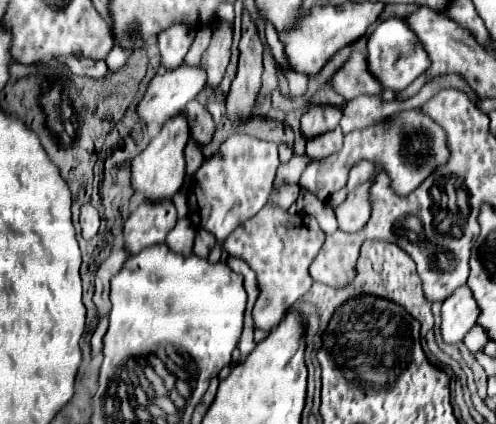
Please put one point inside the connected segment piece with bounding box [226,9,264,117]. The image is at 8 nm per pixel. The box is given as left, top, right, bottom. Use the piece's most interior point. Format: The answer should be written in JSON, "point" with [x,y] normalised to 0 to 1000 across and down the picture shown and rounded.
{"point":[494,203]}

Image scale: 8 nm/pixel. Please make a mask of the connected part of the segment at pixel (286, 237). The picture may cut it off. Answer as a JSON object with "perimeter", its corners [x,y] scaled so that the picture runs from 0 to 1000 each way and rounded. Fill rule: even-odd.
{"perimeter":[[[540,479],[524,502],[508,517],[492,521],[492,531],[476,535],[460,564],[452,568],[452,592],[464,606],[480,606],[504,625],[504,634],[520,653],[520,705],[508,729],[512,771],[540,785],[548,781],[577,733],[625,686],[629,653],[621,644],[625,620],[645,597],[657,550],[645,540],[637,517],[625,507],[585,507],[581,498],[565,493],[560,483]]]}

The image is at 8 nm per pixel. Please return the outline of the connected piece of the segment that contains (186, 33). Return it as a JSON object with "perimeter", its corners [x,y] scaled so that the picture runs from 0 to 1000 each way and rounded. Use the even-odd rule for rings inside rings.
{"perimeter":[[[347,59],[319,83],[319,111],[327,130],[327,153],[335,163],[355,163],[371,130],[379,125],[391,92],[391,68],[383,59]]]}

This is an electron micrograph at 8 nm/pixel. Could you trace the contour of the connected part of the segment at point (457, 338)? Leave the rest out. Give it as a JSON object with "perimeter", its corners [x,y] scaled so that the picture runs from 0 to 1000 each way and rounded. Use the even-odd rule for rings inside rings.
{"perimeter":[[[935,667],[891,719],[891,800],[899,809],[927,809],[935,790],[960,767],[960,748],[968,748],[968,724]]]}

